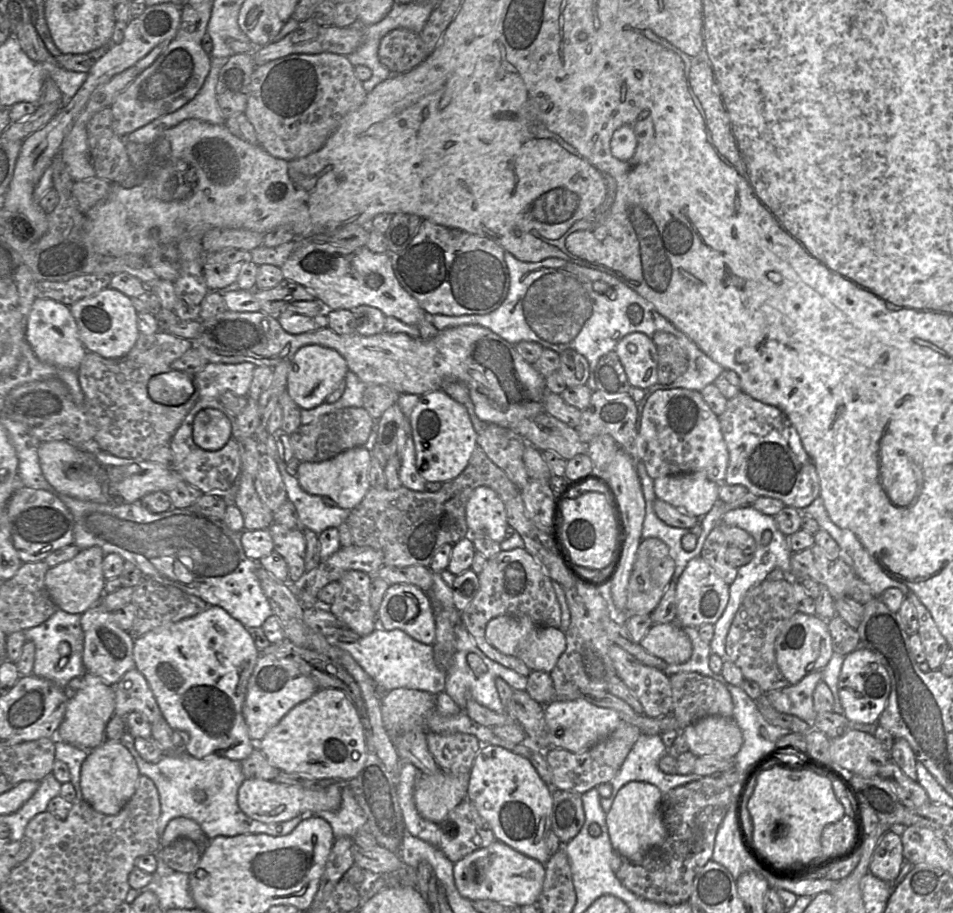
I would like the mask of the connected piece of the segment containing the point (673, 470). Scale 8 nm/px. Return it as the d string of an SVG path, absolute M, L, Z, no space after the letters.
M677 388L654 392L643 410L637 451L652 479L701 472L713 482L725 482L728 448L718 417L698 391Z

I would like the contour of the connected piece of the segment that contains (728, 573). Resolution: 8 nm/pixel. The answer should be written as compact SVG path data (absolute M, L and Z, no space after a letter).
M719 523L705 539L700 556L727 585L730 585L737 576L738 568L729 565L726 561L728 547L729 544L722 532L721 523Z

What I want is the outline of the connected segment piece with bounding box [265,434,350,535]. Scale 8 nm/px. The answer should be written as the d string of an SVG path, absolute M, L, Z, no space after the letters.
M269 434L265 444L265 453L278 464L287 498L296 508L299 527L312 530L319 535L327 528L338 528L343 522L346 522L350 510L338 506L327 506L322 501L322 496L305 492L301 488L297 477L291 476L286 471L286 464L278 457L276 442L277 438L274 438L273 434Z

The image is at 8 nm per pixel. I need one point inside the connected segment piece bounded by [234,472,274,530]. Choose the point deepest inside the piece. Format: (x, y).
(256, 515)

